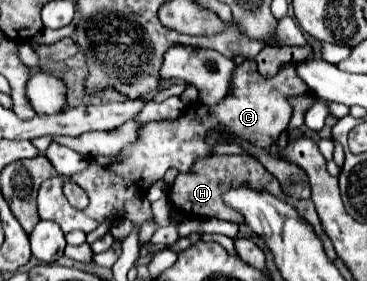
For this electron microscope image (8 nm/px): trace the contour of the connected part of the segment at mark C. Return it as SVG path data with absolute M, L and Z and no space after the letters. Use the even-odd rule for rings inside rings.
M245 58L235 70L233 80L227 96L217 106L203 106L199 102L189 104L187 110L175 120L161 120L161 122L147 122L141 130L139 142L131 148L125 148L119 156L95 156L91 158L89 170L84 170L72 176L72 180L89 194L89 206L83 210L75 210L63 190L61 178L49 178L41 184L37 196L37 210L41 220L51 220L61 226L67 234L71 230L95 230L105 218L119 218L123 214L123 202L139 196L141 192L147 194L149 186L163 178L169 166L175 166L179 172L191 172L193 164L199 158L211 156L213 148L207 144L207 136L223 126L231 138L247 140L257 148L269 148L283 130L287 130L289 120L293 116L293 106L287 102L293 96L303 96L309 92L305 82L297 76L293 64L281 64L281 70L273 78L265 78L257 70L255 58Z

